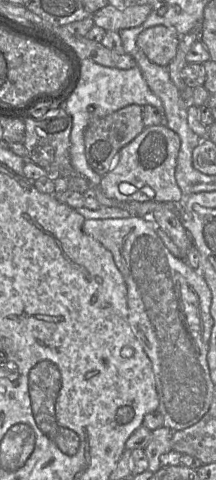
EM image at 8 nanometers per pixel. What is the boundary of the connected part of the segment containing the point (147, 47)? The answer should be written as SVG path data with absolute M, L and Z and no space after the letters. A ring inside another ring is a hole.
M156 25L141 32L136 44L152 63L168 67L176 56L179 35L174 29Z

